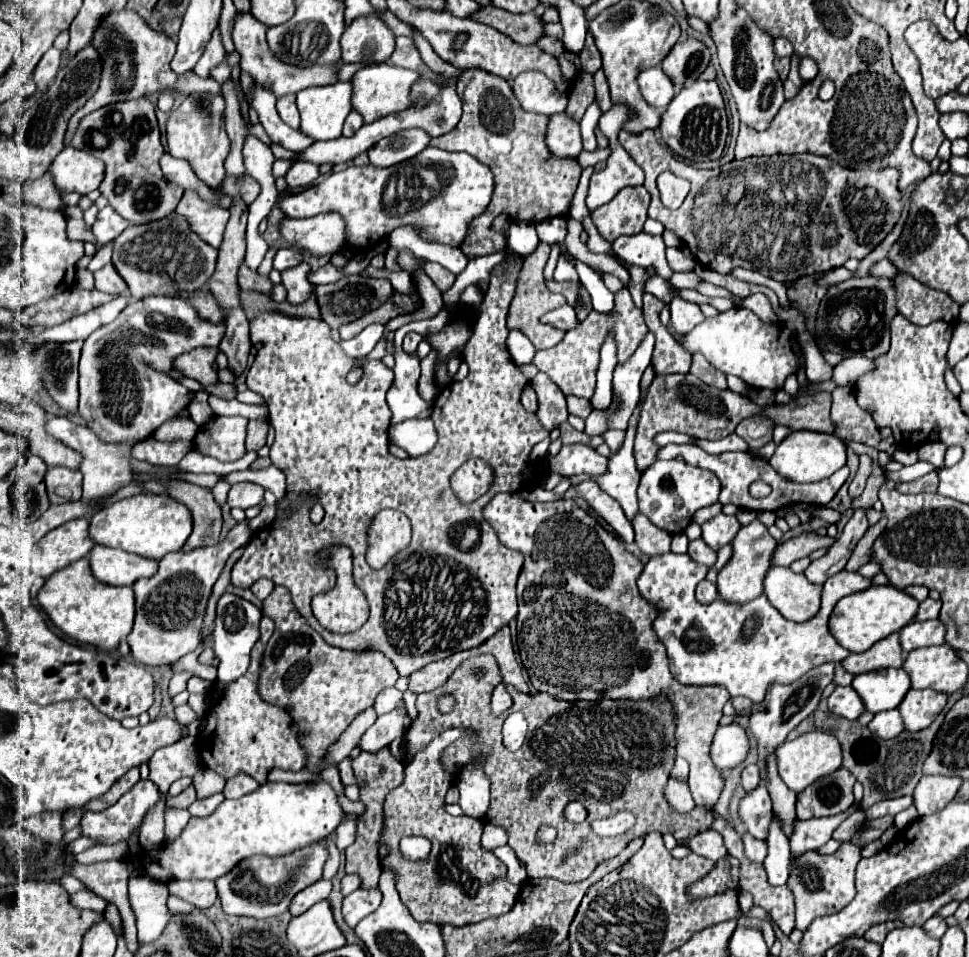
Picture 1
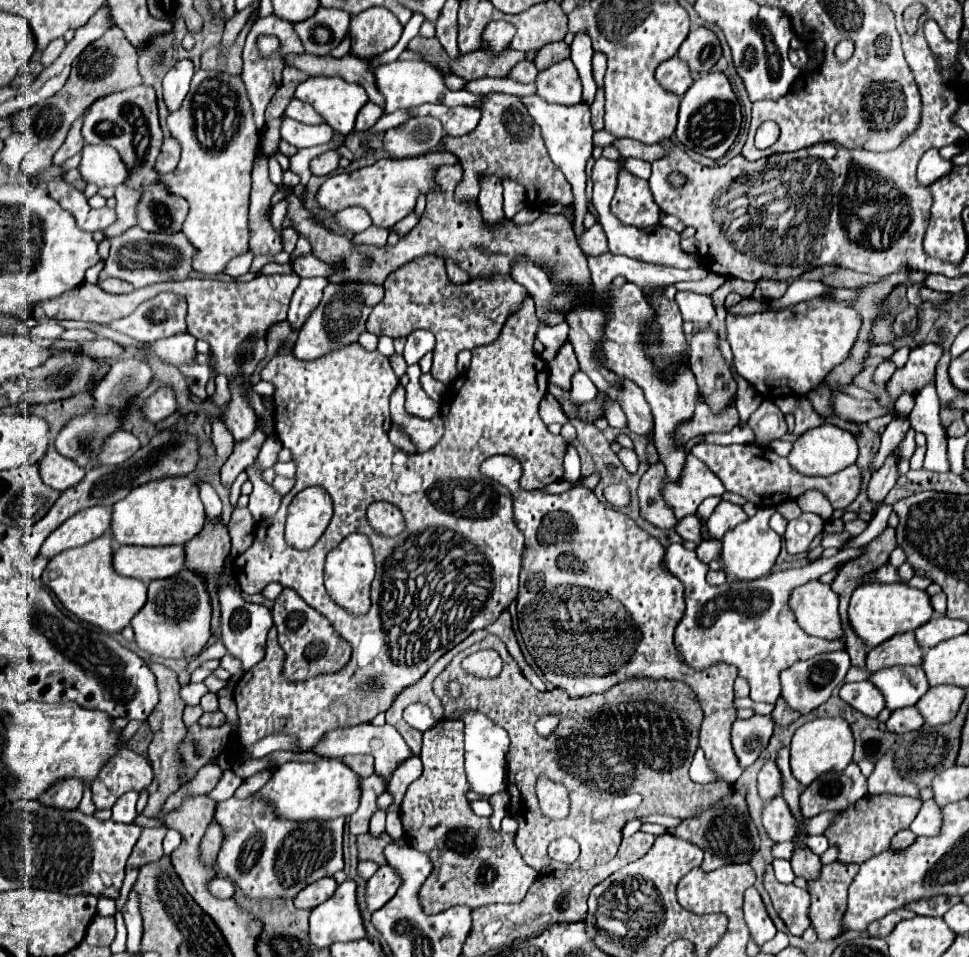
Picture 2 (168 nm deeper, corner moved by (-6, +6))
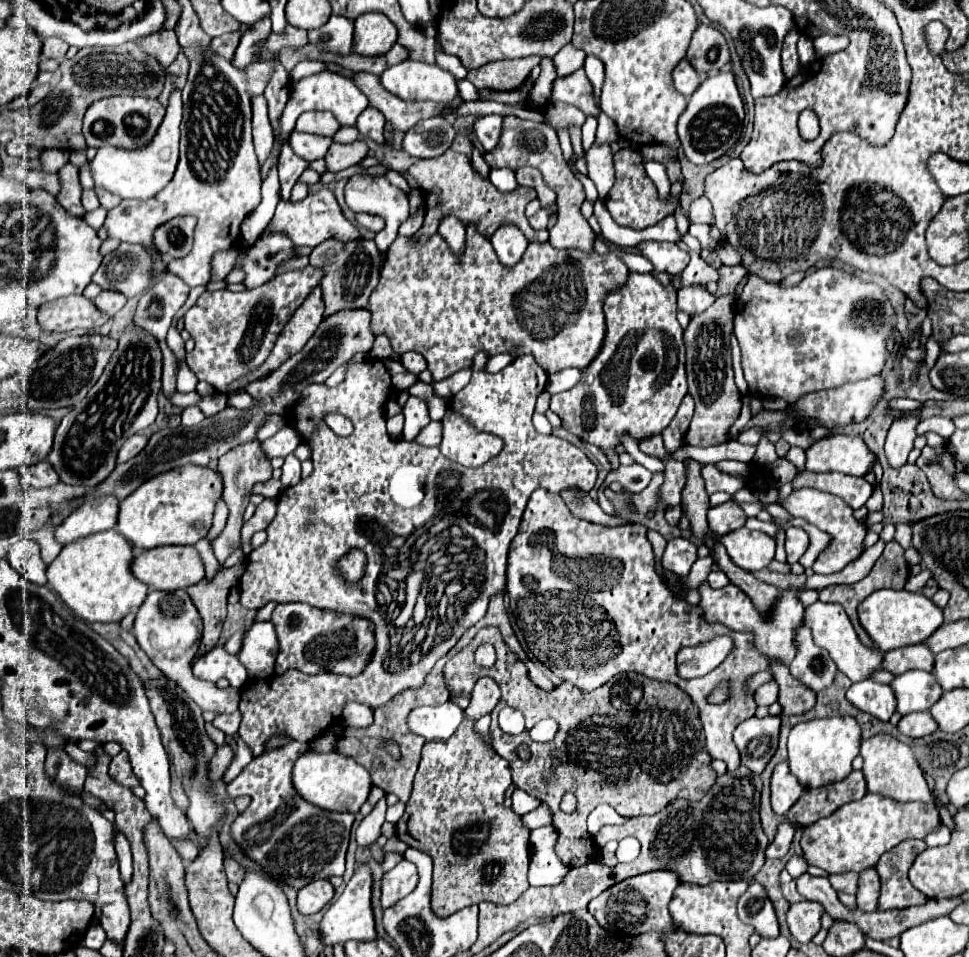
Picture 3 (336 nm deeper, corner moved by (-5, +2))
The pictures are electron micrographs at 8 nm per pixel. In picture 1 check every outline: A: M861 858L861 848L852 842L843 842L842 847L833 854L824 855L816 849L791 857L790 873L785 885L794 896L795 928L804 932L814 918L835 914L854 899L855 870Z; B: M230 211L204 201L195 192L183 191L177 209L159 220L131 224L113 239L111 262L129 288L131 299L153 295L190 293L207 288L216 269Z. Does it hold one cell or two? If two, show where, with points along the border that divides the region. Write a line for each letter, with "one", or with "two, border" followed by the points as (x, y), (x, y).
A: one
B: two, border (177, 209), (189, 222), (190, 228), (196, 234), (211, 246), (218, 248)

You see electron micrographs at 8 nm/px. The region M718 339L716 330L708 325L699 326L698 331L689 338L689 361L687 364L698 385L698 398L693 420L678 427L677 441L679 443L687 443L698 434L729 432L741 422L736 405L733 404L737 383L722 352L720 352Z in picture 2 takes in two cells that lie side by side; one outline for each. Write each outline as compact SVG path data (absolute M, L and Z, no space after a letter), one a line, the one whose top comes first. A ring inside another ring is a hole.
M708 325L699 326L698 331L694 332L689 338L689 361L687 361L687 364L697 382L698 395L702 396L709 404L711 414L718 414L719 411L732 404L737 391L736 380L732 376L722 352L720 352L718 339L719 336L716 330Z
M698 395L693 420L678 427L677 441L687 443L698 434L726 433L741 422L735 404L730 404L718 414L711 414L709 404Z

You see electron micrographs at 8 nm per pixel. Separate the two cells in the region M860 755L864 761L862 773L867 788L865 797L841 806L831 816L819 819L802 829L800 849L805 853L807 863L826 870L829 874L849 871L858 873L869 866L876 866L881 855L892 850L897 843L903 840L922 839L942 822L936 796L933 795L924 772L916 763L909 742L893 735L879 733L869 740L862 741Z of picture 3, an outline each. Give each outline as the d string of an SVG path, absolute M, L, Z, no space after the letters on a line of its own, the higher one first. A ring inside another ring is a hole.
M879 733L869 740L862 741L860 755L864 761L862 773L865 777L867 793L879 794L901 803L923 802L938 807L936 796L933 795L924 772L916 763L909 742L893 735Z
M865 793L861 800L849 802L831 816L802 829L800 849L807 863L829 874L856 872L876 866L884 852L903 840L922 839L942 822L938 807L923 802L896 802L875 793Z

